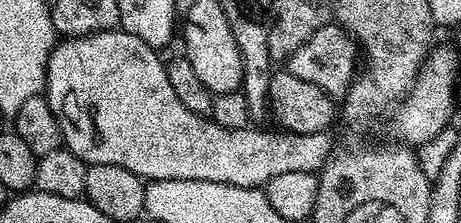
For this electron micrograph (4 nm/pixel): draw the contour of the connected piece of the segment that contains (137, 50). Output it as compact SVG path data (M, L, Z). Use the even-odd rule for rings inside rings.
M112 31L110 33L91 33L87 37L68 37L60 40L55 48L51 50L51 58L47 64L47 83L45 86L45 96L57 123L61 127L63 145L70 153L77 155L88 165L112 165L113 167L125 167L125 171L133 171L137 176L147 181L164 181L165 179L197 179L198 181L208 181L209 183L225 183L233 187L249 187L258 189L266 187L269 179L277 179L277 175L285 175L289 171L309 171L318 174L323 166L327 164L332 156L330 132L325 133L276 133L271 135L265 129L255 129L248 127L245 129L226 129L221 127L216 121L208 119L204 114L189 111L181 99L177 99L177 94L173 91L173 83L169 83L167 66L164 58L156 50L151 48L149 43L137 39L137 35L122 31Z

